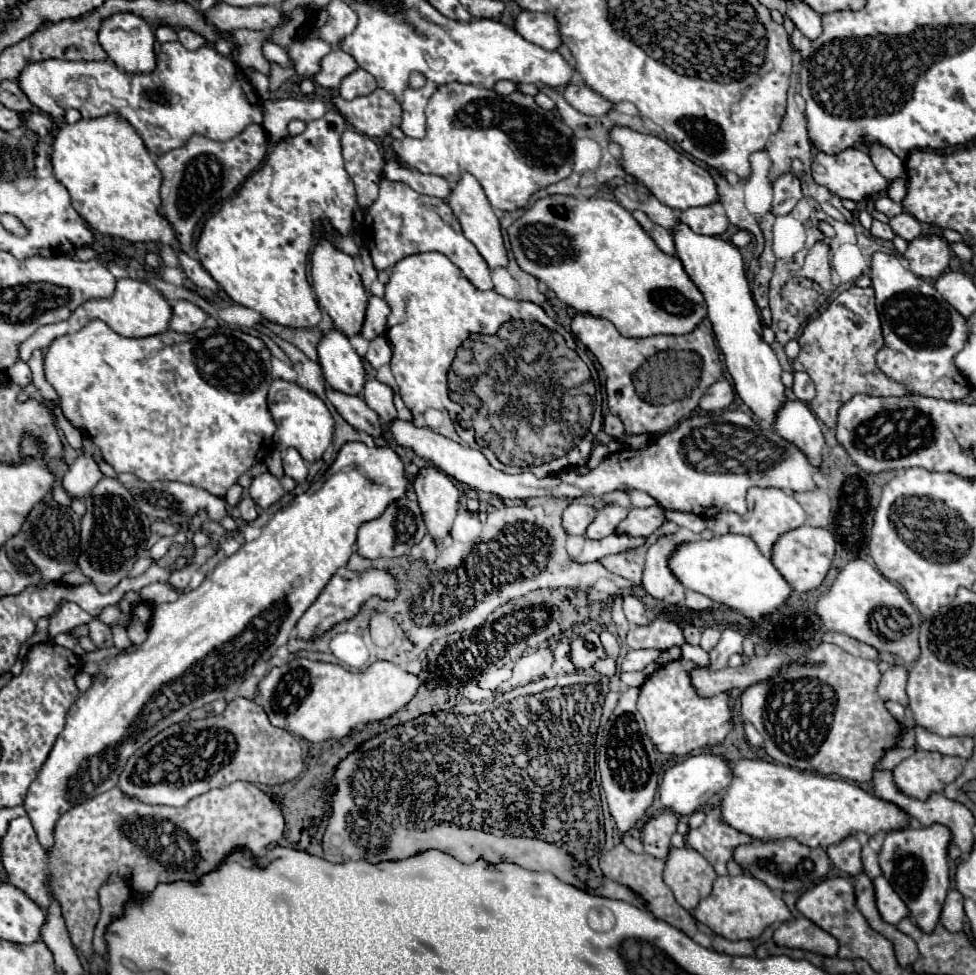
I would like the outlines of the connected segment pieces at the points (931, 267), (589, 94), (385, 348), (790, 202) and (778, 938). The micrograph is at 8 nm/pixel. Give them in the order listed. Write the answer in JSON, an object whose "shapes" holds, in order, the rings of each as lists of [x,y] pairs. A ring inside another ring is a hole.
{"shapes":[[[[940,235],[918,237],[904,253],[908,267],[922,279],[940,277],[950,263],[950,245]]],[[[568,85],[564,91],[564,99],[584,115],[606,115],[614,107],[614,103],[598,97],[586,85]]],[[[380,335],[380,337],[376,337],[376,339],[370,341],[370,349],[368,349],[368,353],[366,353],[364,359],[366,359],[374,369],[380,369],[382,365],[386,365],[386,363],[390,361],[390,357],[392,357],[392,349],[390,349],[386,337]]],[[[784,173],[774,181],[774,201],[772,209],[776,215],[786,215],[802,199],[800,179],[794,173]]],[[[804,917],[782,923],[774,931],[774,941],[780,947],[804,949],[826,957],[834,957],[838,953],[838,941],[830,933],[822,931],[818,925],[814,925]]]]}

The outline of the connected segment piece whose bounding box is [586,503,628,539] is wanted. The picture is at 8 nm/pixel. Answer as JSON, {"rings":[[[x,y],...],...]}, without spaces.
{"rings":[[[606,505],[598,511],[596,519],[592,521],[592,525],[588,527],[586,531],[586,537],[588,539],[602,539],[606,535],[612,535],[618,527],[618,523],[628,515],[628,509],[626,507],[620,507],[620,505]]]}

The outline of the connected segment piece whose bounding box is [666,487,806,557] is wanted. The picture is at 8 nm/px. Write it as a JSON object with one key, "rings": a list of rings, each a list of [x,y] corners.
{"rings":[[[754,487],[748,491],[748,513],[738,515],[738,513],[720,513],[716,515],[716,519],[704,519],[692,513],[680,513],[680,511],[666,511],[666,517],[674,523],[678,523],[680,527],[688,527],[694,533],[700,533],[702,529],[712,529],[718,535],[726,535],[726,533],[740,533],[740,535],[748,535],[760,549],[760,553],[764,557],[772,555],[772,545],[776,543],[776,539],[786,533],[792,531],[796,527],[802,527],[806,523],[806,513],[800,507],[800,503],[786,491],[782,489],[760,489]]]}

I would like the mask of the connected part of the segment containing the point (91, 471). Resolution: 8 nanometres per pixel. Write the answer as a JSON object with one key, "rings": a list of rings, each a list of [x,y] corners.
{"rings":[[[78,455],[64,475],[64,489],[70,497],[86,497],[104,477],[98,463],[88,455]]]}

